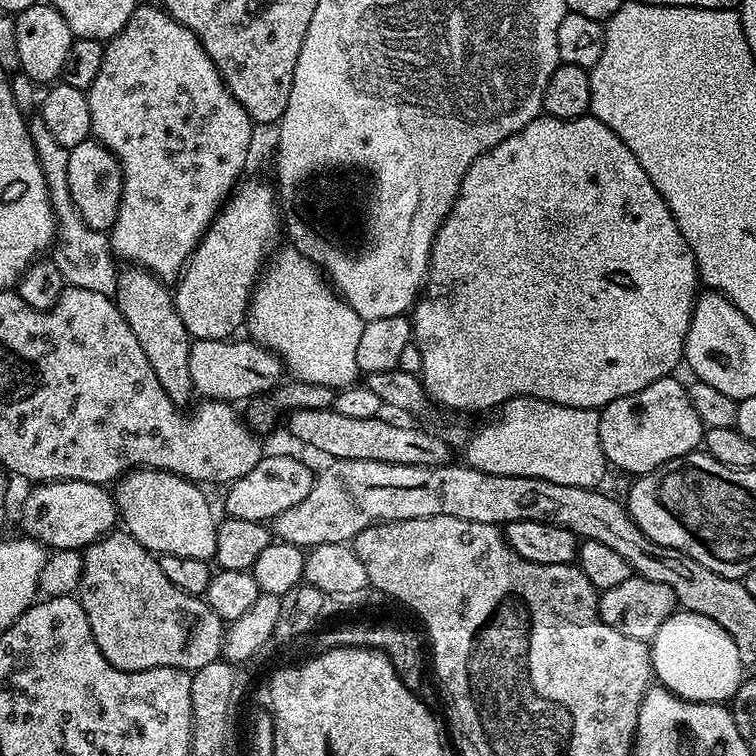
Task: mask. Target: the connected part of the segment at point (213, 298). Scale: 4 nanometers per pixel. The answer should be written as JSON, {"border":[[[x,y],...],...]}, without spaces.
{"border":[[[247,180],[237,183],[175,281],[176,312],[182,318],[189,337],[227,340],[239,324],[241,327],[245,323],[252,290],[273,251],[276,200],[272,197],[272,188],[260,180]]]}

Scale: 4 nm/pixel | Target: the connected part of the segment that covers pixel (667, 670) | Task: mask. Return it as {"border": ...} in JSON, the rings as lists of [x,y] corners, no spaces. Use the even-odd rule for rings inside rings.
{"border":[[[677,610],[673,612],[662,626],[658,626],[658,634],[650,641],[652,650],[652,670],[655,679],[663,687],[668,688],[675,696],[683,700],[693,700],[703,704],[719,704],[731,701],[740,683],[746,678],[744,663],[738,658],[738,646],[734,646],[734,638],[718,622],[706,618],[697,612]]]}

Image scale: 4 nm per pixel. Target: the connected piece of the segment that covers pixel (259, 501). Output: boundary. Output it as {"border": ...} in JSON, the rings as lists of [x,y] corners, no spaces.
{"border":[[[265,454],[250,470],[250,474],[242,474],[233,484],[227,485],[224,496],[225,513],[234,518],[242,518],[250,522],[271,522],[278,514],[290,510],[290,506],[298,506],[306,494],[310,494],[314,472],[311,472],[296,456],[272,456]]]}

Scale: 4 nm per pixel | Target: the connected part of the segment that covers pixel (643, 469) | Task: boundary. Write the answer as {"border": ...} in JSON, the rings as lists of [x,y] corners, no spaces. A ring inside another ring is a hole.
{"border":[[[675,375],[664,376],[660,380],[650,382],[642,390],[630,394],[626,398],[618,398],[605,408],[599,409],[598,438],[602,442],[604,459],[609,465],[621,468],[624,472],[632,472],[633,477],[645,476],[655,468],[662,467],[674,458],[682,458],[686,454],[697,451],[701,447],[706,431],[703,422],[698,418],[694,406],[690,406],[687,387],[676,381]]]}

